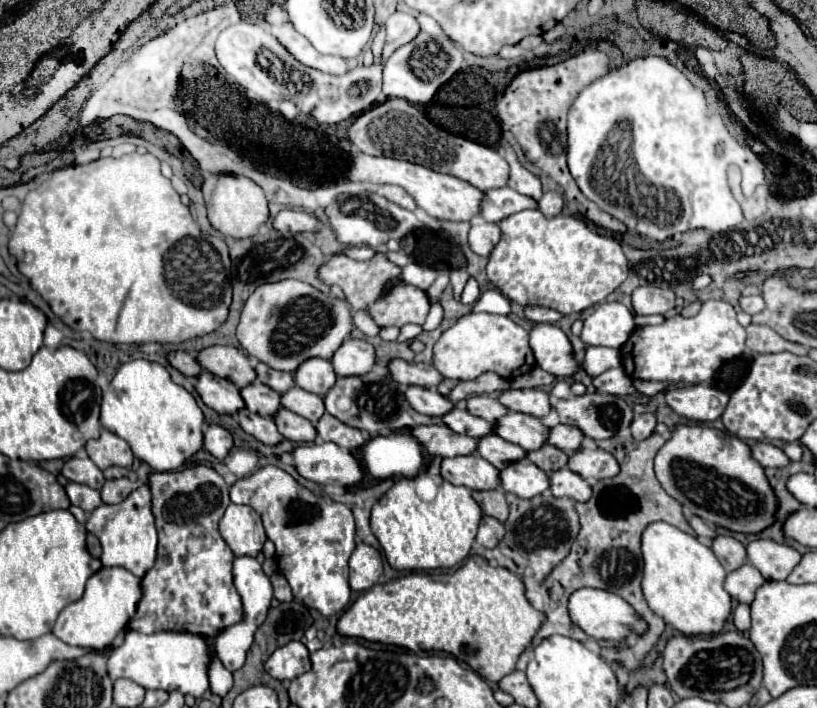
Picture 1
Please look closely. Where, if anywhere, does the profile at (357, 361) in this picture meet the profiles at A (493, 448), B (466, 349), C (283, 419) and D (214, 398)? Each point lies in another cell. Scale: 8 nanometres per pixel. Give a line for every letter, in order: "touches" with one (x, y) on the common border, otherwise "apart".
A: apart
B: apart
C: apart
D: apart

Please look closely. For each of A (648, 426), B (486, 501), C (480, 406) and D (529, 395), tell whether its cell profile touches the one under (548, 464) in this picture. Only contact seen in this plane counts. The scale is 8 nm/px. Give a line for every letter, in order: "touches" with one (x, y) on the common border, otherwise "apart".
A: apart
B: apart
C: apart
D: apart

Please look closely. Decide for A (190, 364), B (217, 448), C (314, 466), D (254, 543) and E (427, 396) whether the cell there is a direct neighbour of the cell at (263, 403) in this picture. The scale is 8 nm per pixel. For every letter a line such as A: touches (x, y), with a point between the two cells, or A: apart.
A: apart
B: apart
C: apart
D: apart
E: apart

